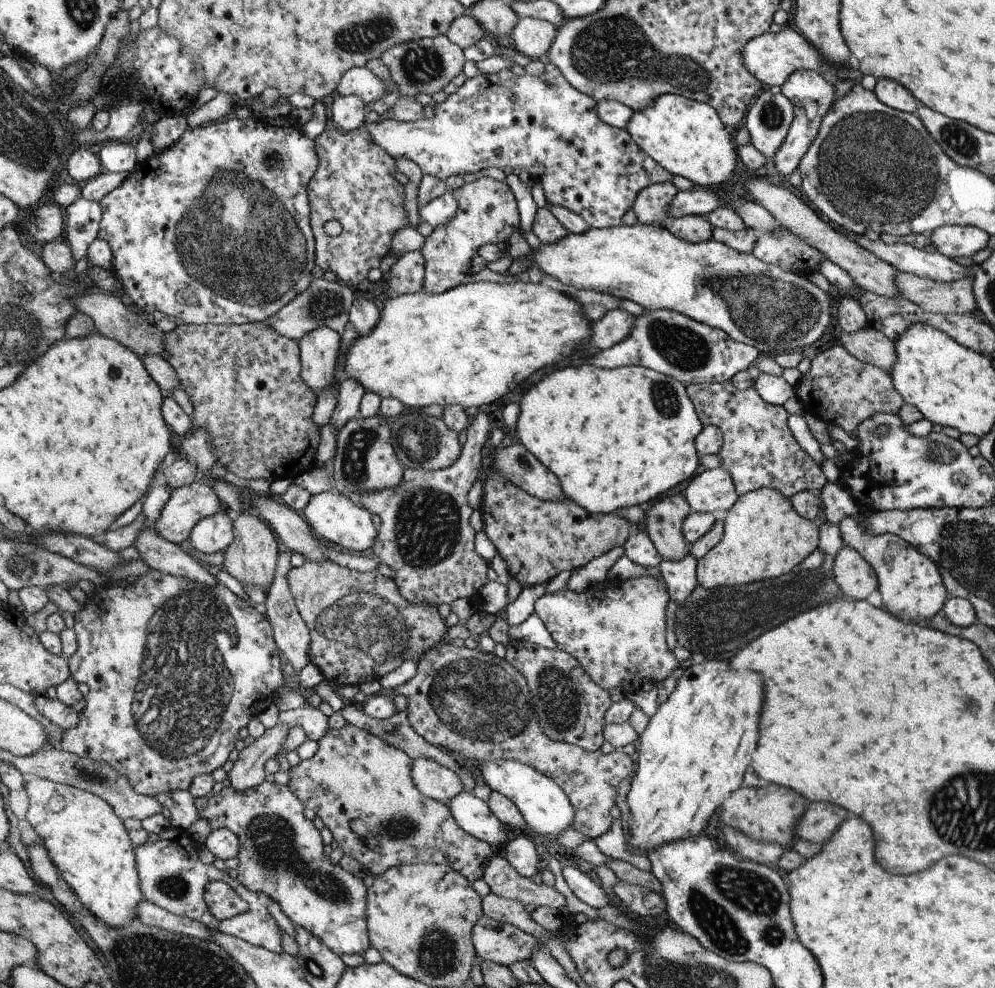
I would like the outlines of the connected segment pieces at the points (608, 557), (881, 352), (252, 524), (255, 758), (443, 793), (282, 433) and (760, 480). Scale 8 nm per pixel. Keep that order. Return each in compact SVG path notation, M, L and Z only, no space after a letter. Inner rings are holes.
M619 546L610 549L606 554L598 558L592 559L582 568L571 572L567 588L581 593L590 589L593 584L602 582L608 577L607 574L612 565L624 554L624 547Z
M870 326L851 333L842 331L840 340L842 340L842 346L854 358L891 372L897 357L895 342L880 331Z
M251 509L244 510L234 518L235 538L231 546L225 550L225 559L222 564L235 579L248 587L260 587L270 584L276 570L276 558L278 558L278 542L272 534L272 530L262 522L262 519Z
M278 723L277 726L266 729L265 733L253 740L249 746L245 746L227 774L230 786L237 791L245 791L262 784L266 778L264 764L278 753L289 729L286 724Z
M428 757L413 760L411 775L424 796L445 804L463 790L461 778L456 773Z
M266 320L241 325L189 325L179 322L165 334L163 344L163 356L175 368L178 380L192 402L191 427L181 441L196 430L206 430L216 460L240 478L294 479L315 466L316 451L321 441L321 428L314 419L318 396L301 376L303 367L299 341L277 333Z
M731 381L721 383L692 383L687 387L690 400L703 425L714 425L723 434L723 443L718 451L721 466L729 472L738 496L759 488L775 488L789 499L800 491L820 490L827 479L821 466L798 444L787 425L790 416L782 405L764 402L754 386L738 390Z

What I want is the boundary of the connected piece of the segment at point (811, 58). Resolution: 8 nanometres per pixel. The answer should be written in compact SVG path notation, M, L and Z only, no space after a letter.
M787 27L778 33L768 32L749 40L747 46L743 48L743 61L745 62L746 68L760 82L768 84L771 87L781 87L793 72L799 71L800 69L816 71L824 77L833 79L833 81L837 81L838 79L846 81L850 79L860 82L862 80L862 78L859 78L861 74L854 63L850 62L850 66L848 67L835 67L824 58L824 55L816 46L804 38L804 35Z

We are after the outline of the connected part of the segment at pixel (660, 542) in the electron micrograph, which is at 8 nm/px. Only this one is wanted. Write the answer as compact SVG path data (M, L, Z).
M682 493L656 500L645 512L643 529L663 560L677 561L688 553L690 545L683 535L683 522L690 513L690 505Z

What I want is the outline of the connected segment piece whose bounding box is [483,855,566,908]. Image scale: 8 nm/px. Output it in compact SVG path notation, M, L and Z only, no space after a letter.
M493 855L483 876L491 892L505 899L521 902L523 905L565 906L566 897L546 883L536 884L531 878L523 877L507 861L507 858Z

